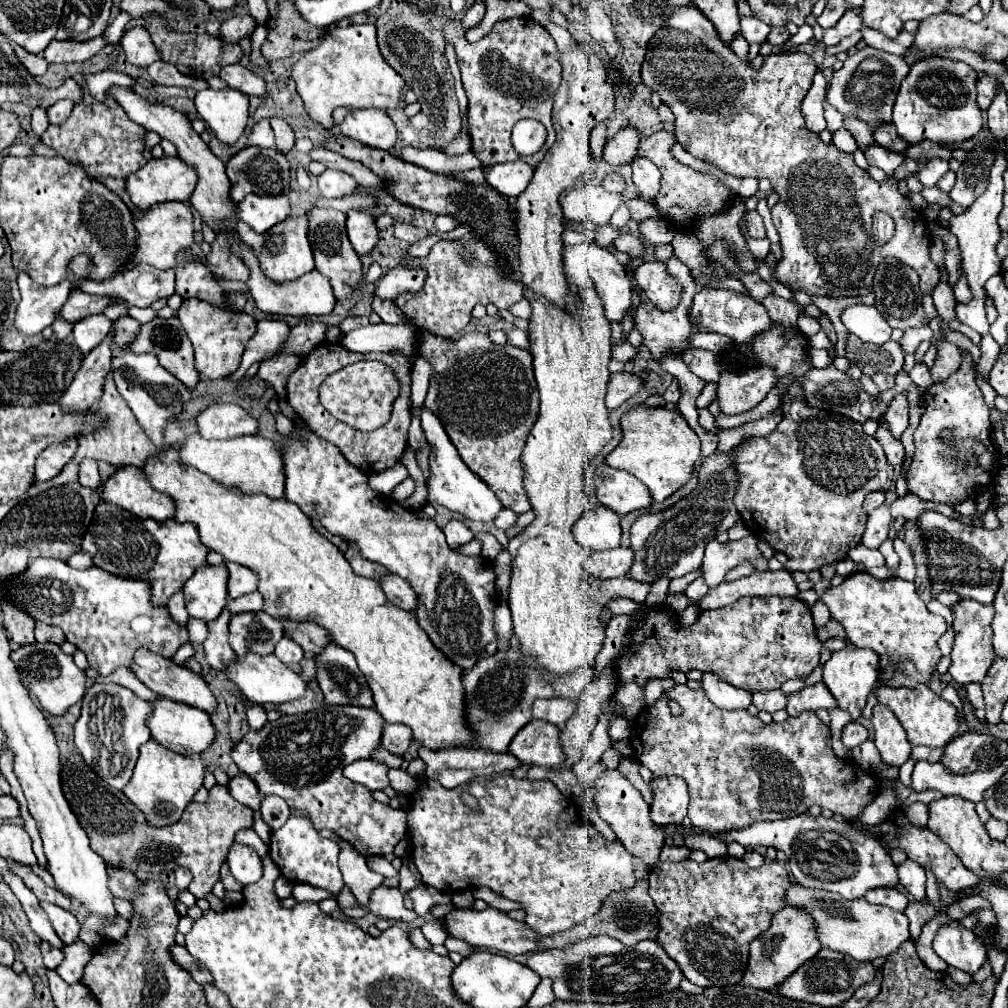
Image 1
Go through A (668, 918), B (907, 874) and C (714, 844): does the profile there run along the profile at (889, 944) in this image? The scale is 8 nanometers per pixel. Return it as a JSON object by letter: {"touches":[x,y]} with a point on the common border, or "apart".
{"A":{"touches":[784,894]},"B":"apart","C":"apart"}

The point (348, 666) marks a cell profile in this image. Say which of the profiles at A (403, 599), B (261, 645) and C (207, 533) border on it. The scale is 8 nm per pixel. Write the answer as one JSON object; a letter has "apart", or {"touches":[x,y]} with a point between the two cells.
{"A":"apart","B":"apart","C":{"touches":[358,667]}}

